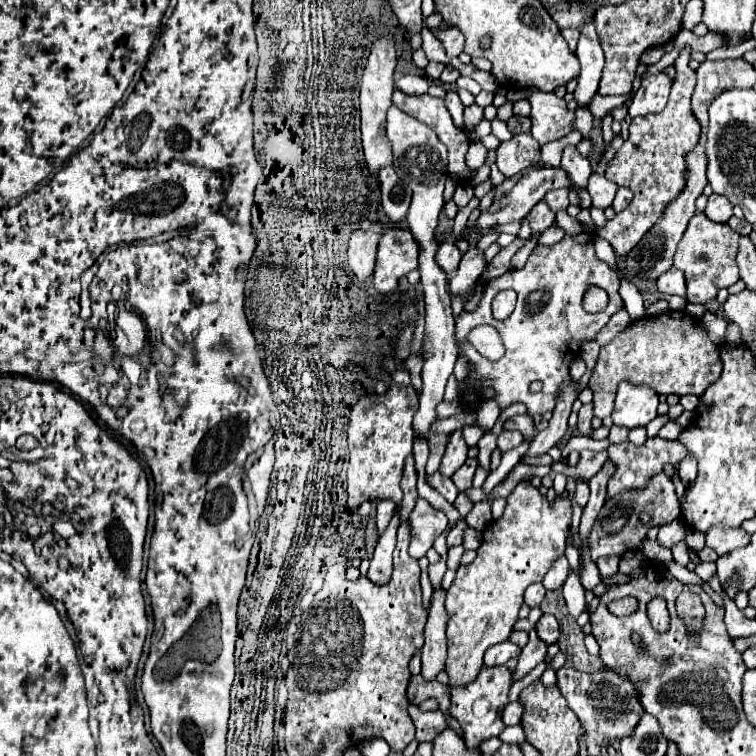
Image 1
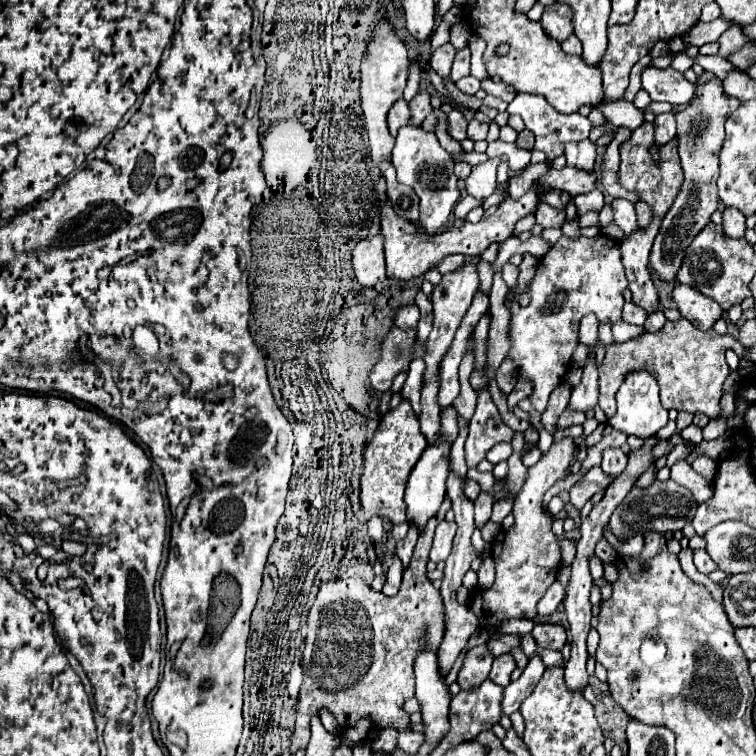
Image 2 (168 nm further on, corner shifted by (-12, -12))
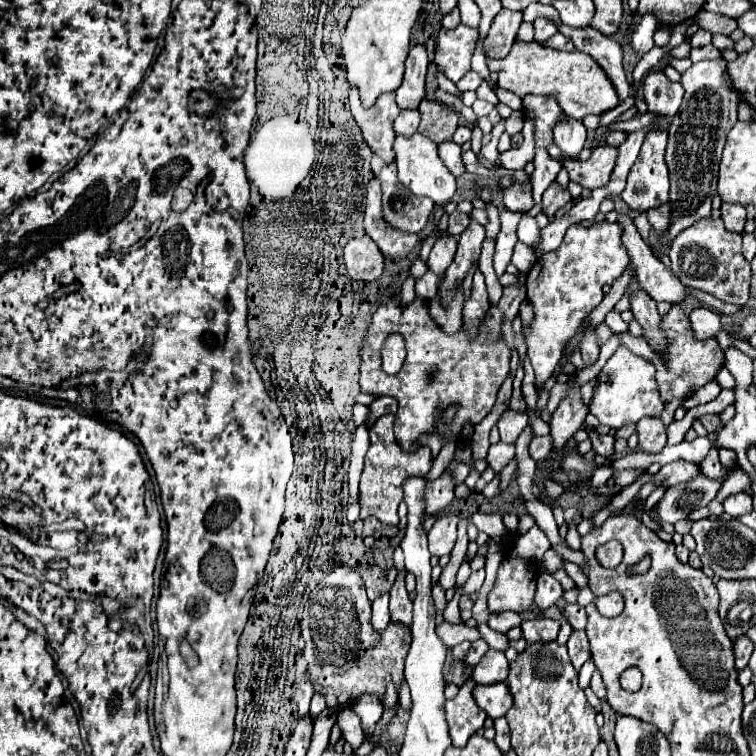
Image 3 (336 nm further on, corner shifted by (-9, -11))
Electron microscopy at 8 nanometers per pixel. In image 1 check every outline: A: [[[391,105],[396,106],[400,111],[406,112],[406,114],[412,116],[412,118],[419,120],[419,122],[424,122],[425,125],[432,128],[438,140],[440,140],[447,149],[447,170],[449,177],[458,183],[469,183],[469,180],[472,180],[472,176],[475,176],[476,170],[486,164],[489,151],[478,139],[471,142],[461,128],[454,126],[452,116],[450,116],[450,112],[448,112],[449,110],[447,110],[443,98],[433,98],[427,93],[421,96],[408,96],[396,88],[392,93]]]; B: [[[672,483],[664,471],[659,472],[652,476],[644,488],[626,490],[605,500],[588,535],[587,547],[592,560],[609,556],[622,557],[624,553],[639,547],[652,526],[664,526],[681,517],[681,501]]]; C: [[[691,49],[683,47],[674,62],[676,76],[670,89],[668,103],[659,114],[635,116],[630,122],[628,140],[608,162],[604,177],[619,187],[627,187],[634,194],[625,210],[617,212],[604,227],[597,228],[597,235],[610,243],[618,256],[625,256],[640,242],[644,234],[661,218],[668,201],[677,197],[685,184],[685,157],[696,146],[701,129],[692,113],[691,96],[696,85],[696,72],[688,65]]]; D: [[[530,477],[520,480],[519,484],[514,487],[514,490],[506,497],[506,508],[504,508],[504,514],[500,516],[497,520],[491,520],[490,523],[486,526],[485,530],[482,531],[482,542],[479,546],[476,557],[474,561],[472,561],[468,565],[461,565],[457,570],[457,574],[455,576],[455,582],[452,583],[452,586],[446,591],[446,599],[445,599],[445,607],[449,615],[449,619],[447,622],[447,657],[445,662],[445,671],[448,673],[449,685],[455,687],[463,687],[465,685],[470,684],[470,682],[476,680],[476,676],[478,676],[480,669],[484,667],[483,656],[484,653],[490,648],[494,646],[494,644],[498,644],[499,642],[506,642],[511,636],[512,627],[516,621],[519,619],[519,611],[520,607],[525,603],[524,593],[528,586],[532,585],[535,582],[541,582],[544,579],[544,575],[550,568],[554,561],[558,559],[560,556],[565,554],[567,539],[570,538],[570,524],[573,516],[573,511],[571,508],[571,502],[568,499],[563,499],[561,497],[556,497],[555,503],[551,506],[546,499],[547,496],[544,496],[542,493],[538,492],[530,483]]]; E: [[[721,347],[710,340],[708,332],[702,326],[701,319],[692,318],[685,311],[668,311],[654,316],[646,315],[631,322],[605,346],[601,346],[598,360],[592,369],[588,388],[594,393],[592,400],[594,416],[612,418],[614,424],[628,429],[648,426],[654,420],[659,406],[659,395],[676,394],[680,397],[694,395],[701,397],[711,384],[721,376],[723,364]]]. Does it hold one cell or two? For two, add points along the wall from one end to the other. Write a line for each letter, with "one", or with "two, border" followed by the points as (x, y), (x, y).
A: two, border (470, 141), (464, 156), (465, 165), (474, 173)
B: one
C: one
D: one
E: two, border (659, 394), (648, 385), (622, 380), (615, 387), (611, 415)

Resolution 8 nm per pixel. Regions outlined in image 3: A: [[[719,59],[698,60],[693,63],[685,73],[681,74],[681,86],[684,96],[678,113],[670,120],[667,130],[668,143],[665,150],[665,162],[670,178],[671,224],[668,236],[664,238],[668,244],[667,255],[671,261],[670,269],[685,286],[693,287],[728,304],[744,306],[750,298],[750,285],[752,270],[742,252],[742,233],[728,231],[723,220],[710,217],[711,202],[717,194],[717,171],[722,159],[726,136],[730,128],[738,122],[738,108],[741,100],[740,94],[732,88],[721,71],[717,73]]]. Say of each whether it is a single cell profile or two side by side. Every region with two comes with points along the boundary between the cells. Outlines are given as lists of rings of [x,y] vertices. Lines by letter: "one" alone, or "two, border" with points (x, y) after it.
A: two, border (709, 216), (696, 220), (667, 243)

